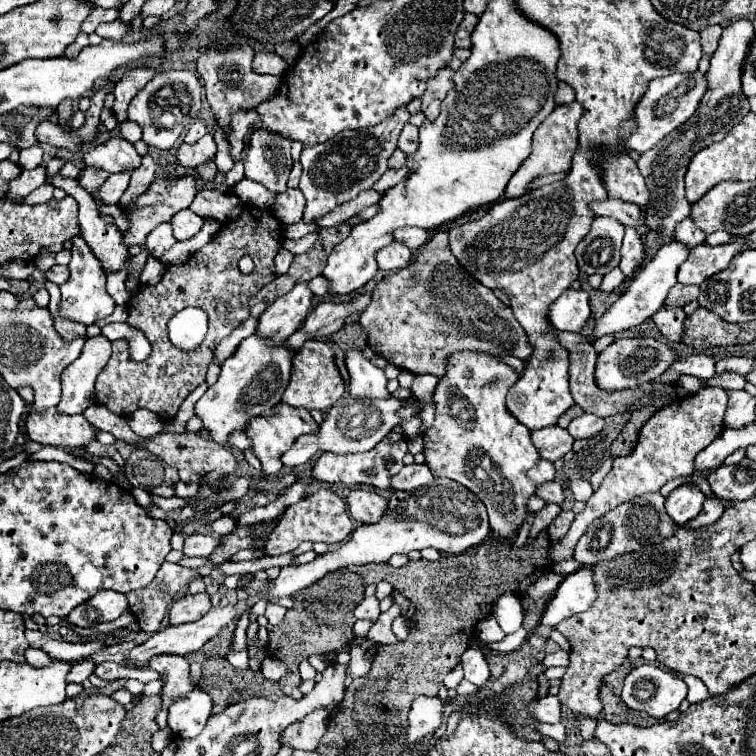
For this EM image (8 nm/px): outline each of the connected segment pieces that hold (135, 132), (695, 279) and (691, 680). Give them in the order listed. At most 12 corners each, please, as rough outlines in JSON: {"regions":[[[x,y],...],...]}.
{"regions":[[[123,122],[121,136],[135,144],[141,140],[141,128],[135,122]],[[697,246],[679,266],[681,284],[701,284],[725,270],[745,248],[725,246]],[[683,676],[691,704],[705,702],[711,694],[695,676]]]}

